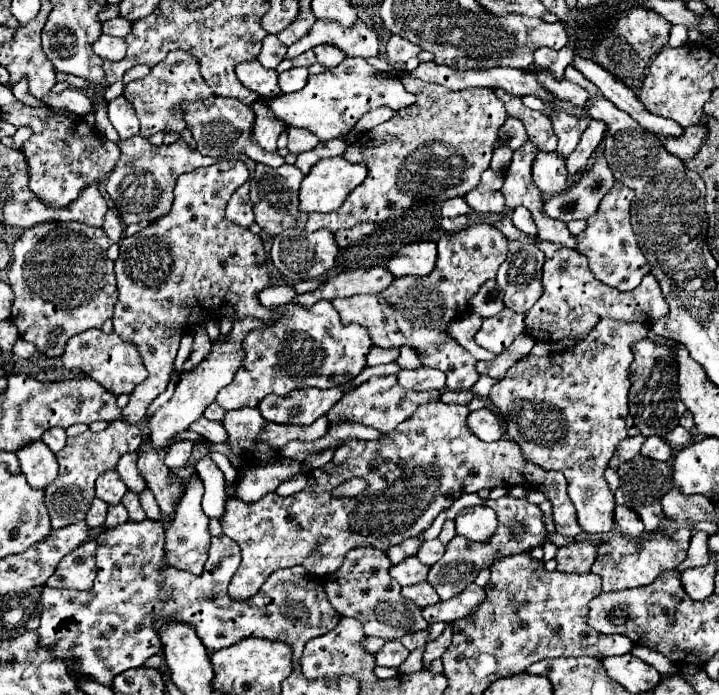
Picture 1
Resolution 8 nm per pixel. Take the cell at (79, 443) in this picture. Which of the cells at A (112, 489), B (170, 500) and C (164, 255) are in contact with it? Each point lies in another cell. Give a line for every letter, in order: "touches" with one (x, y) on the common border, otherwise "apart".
A: touches (97, 477)
B: touches (141, 442)
C: touches (128, 421)

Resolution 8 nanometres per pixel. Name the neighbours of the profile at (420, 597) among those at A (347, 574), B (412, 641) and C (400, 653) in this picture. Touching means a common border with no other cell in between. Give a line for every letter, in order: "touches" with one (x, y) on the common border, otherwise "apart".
A: touches (410, 599)
B: apart
C: apart

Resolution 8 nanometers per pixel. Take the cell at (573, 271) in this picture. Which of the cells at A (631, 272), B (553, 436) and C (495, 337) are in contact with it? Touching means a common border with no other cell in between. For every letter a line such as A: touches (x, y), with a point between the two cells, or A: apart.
A: touches (602, 281)
B: touches (615, 319)
C: touches (524, 322)

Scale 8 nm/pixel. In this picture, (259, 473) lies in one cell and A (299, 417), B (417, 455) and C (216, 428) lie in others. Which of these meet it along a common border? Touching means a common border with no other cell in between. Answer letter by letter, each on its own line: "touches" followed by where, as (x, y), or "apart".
A: apart
B: touches (253, 502)
C: apart

